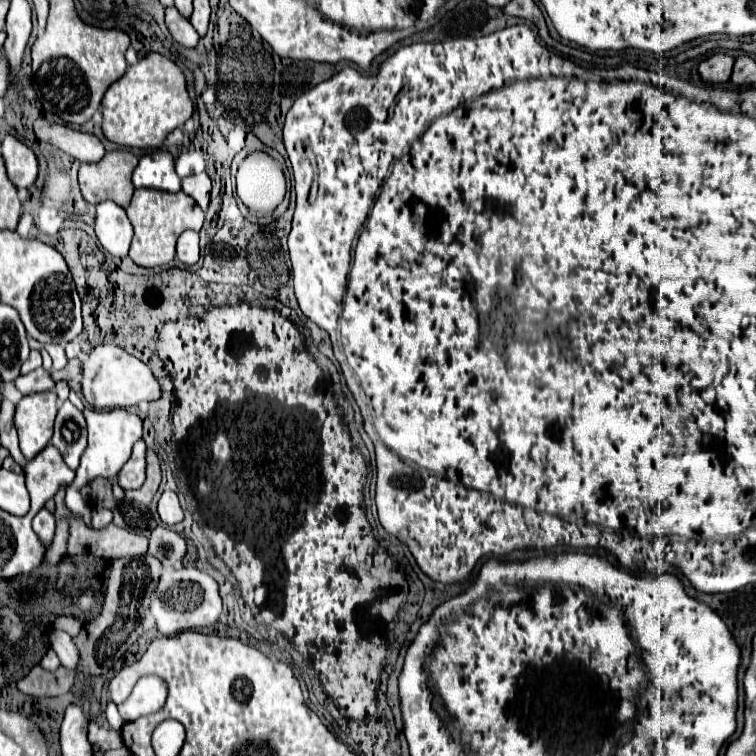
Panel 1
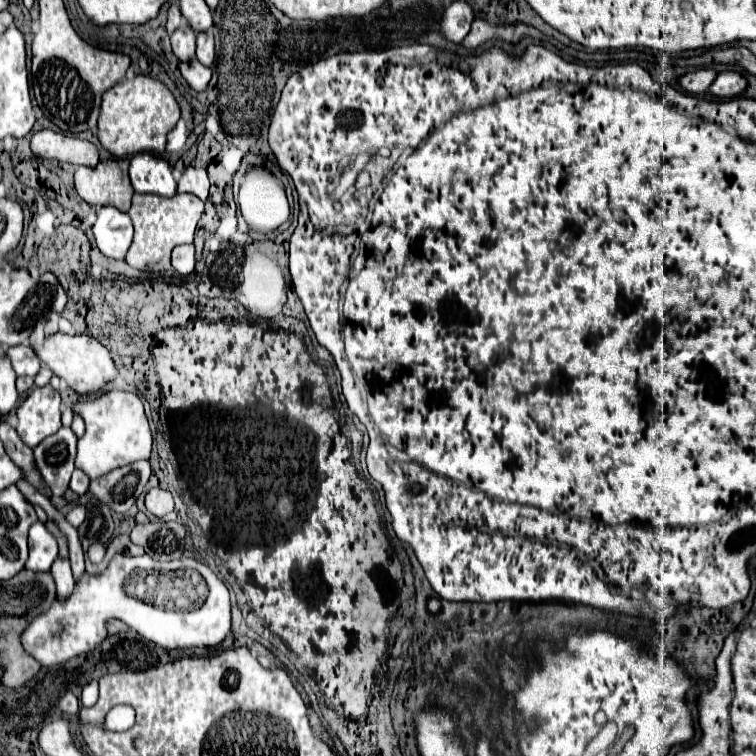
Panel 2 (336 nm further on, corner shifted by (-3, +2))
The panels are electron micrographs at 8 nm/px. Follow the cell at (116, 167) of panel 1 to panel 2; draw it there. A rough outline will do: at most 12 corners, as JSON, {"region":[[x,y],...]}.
{"region":[[130,159],[76,169],[90,205],[130,209]]}

